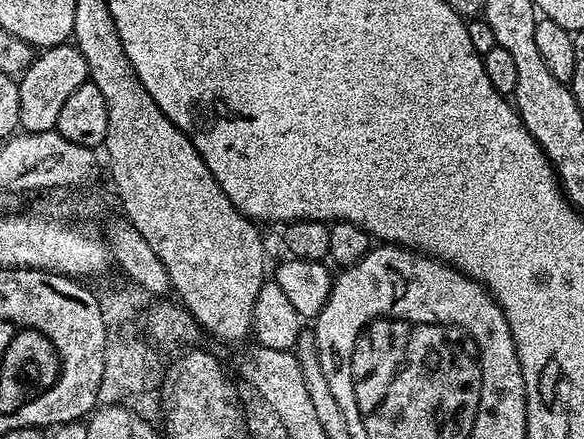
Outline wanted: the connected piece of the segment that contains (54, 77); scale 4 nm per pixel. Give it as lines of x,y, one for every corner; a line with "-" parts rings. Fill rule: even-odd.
74,44
61,46
48,46
42,52
32,57
31,65
23,71
18,79
21,92
21,116
19,117
19,130
32,134
54,130
57,116
61,116
61,107
65,100
81,88
81,84
89,81
87,73
87,60
79,47

